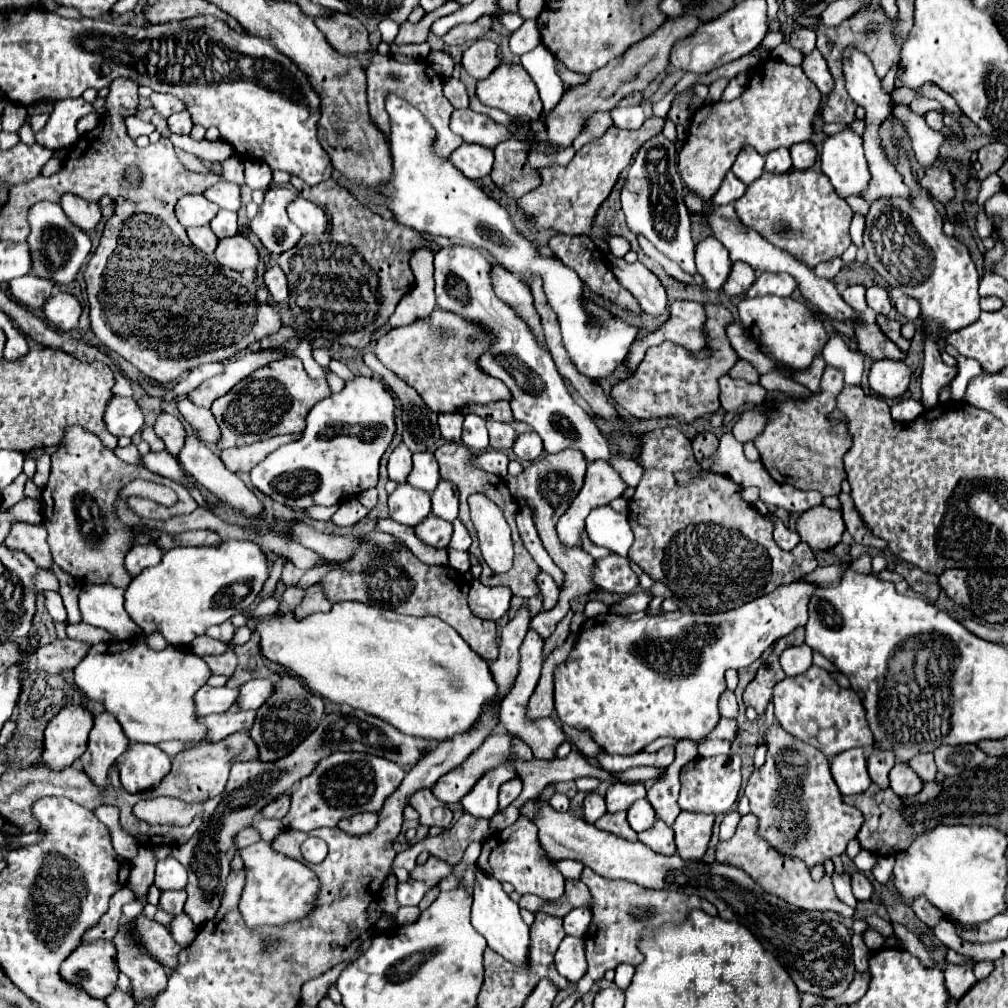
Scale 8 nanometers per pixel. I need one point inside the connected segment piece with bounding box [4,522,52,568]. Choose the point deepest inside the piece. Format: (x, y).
(31, 539)

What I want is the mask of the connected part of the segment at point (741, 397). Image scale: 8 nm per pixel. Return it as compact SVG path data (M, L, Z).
M728 374L722 376L718 384L720 384L720 406L726 412L734 412L746 402L758 406L766 400L766 390L760 384L750 384L746 380L732 378Z

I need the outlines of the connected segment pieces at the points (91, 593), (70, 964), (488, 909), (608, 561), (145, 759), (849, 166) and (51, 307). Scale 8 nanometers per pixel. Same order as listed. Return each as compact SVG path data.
M86 584L80 592L82 622L108 630L120 640L132 640L142 630L124 610L124 588L112 584Z
M96 940L80 944L62 964L62 976L80 984L90 996L104 998L116 988L118 966L116 966L116 948L112 940Z
M476 868L476 886L474 886L474 902L472 902L472 926L476 932L480 932L488 948L492 948L496 954L504 956L504 960L526 966L528 964L528 948L530 948L530 928L524 924L520 916L520 908L516 902L508 898L508 894L502 890L500 882L492 878L492 874Z
M618 554L594 560L594 582L598 588L616 594L632 594L638 588L638 576L630 568L630 560Z
M130 742L114 766L118 770L122 788L134 794L160 784L172 768L172 758L158 746Z
M846 128L822 142L822 172L830 178L836 194L858 196L870 180L868 164L862 150L862 136Z
M56 290L44 304L44 316L46 320L60 332L70 332L78 326L78 318L82 312L82 306L78 298L70 292Z

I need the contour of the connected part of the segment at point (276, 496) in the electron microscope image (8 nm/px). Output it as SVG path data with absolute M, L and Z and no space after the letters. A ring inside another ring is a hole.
M356 376L344 390L318 402L306 418L304 436L270 452L252 472L252 484L272 500L292 506L332 506L346 502L378 482L378 464L396 424L394 398L376 378Z

